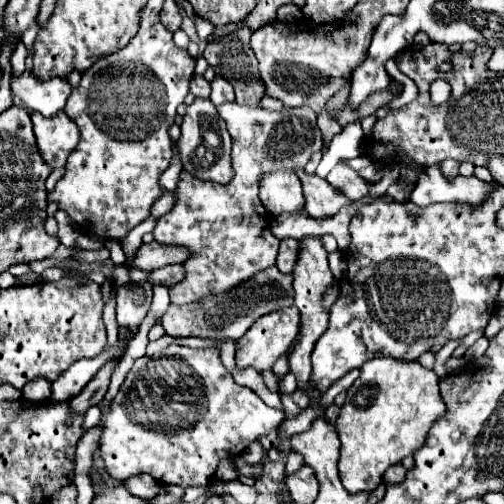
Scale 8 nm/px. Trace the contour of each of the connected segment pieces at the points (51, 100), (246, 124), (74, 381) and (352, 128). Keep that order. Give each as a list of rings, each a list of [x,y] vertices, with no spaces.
[[[36,22],[22,36],[21,41],[29,50],[29,56],[26,59],[26,73],[14,79],[10,87],[12,87],[12,93],[22,99],[28,111],[38,111],[44,117],[54,117],[54,113],[64,109],[66,99],[70,95],[70,85],[64,79],[50,79],[44,83],[34,81],[32,77],[33,45],[38,31],[39,25]]]
[[[230,103],[222,105],[218,111],[220,117],[226,119],[228,133],[234,135],[232,181],[216,185],[214,181],[204,181],[188,171],[182,171],[178,189],[174,191],[174,207],[170,213],[156,219],[156,227],[152,231],[160,245],[178,245],[190,251],[190,257],[182,263],[184,279],[168,287],[170,303],[178,307],[196,303],[208,295],[228,293],[254,277],[258,271],[264,271],[276,263],[280,241],[272,235],[270,213],[258,197],[266,157],[272,171],[298,169],[310,161],[312,153],[322,149],[322,137],[312,109],[266,111],[262,107],[250,109]]]
[[[114,343],[108,351],[100,353],[94,359],[78,359],[70,369],[66,369],[54,383],[52,383],[52,397],[50,401],[70,401],[76,397],[84,385],[96,375],[96,371],[112,357],[120,355],[120,343]]]
[[[360,123],[346,125],[346,129],[342,129],[342,133],[338,133],[332,139],[328,151],[322,155],[316,175],[326,177],[340,159],[354,159],[360,155],[362,155],[362,127],[360,127]]]

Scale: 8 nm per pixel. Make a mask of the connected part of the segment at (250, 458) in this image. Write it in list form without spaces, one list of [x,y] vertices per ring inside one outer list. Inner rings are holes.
[[[259,441],[251,443],[242,453],[242,458],[248,464],[259,463],[265,455],[265,450]]]

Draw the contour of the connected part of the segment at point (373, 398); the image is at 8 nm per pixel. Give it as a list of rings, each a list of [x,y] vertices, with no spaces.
[[[378,355],[362,365],[360,377],[348,389],[346,403],[336,419],[342,441],[338,469],[348,493],[374,491],[390,465],[400,463],[426,443],[430,427],[446,415],[446,403],[438,385],[440,377],[418,361]]]

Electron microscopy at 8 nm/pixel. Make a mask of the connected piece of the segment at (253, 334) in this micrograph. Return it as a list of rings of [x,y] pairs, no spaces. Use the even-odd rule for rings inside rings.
[[[294,305],[292,307],[286,307],[286,309],[278,309],[278,311],[268,313],[268,315],[262,315],[254,323],[254,327],[248,329],[246,337],[242,337],[238,341],[236,365],[238,367],[252,365],[256,371],[272,369],[272,365],[276,363],[276,359],[282,357],[290,349],[290,345],[294,343],[294,339],[298,335],[298,325],[300,325],[300,313],[298,313],[298,309]]]

